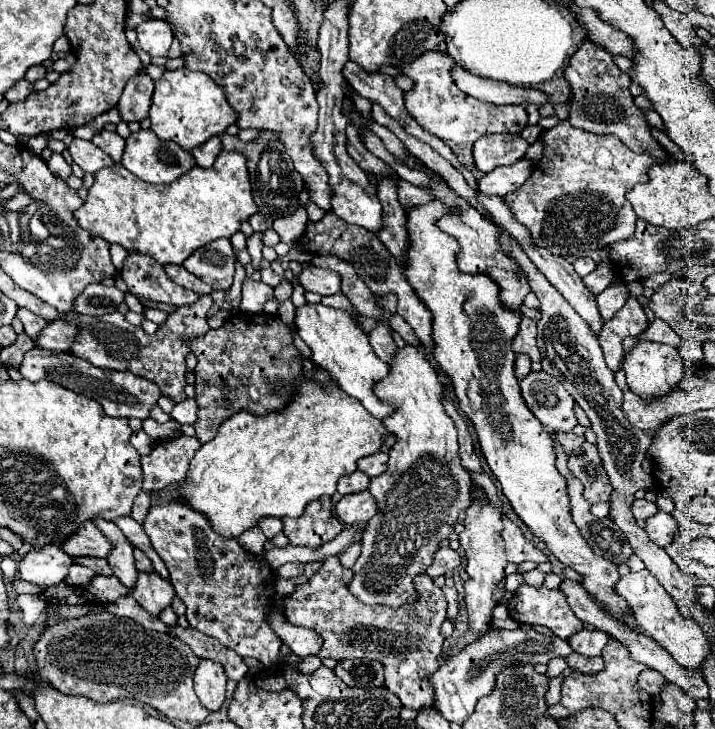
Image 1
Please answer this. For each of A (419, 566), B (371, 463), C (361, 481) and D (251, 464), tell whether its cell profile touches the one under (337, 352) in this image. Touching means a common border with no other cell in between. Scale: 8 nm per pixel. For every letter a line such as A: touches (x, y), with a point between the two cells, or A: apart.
A: touches (381, 399)
B: apart
C: apart
D: touches (348, 394)

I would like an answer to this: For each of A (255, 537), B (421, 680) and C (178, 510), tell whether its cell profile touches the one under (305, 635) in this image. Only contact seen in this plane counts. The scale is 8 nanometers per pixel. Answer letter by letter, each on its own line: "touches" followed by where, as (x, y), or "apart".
A: apart
B: touches (306, 628)
C: touches (272, 628)

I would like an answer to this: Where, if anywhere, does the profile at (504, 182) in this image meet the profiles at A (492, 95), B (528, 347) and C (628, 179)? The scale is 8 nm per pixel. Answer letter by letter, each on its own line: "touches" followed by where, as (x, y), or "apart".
A: apart
B: apart
C: touches (522, 184)

